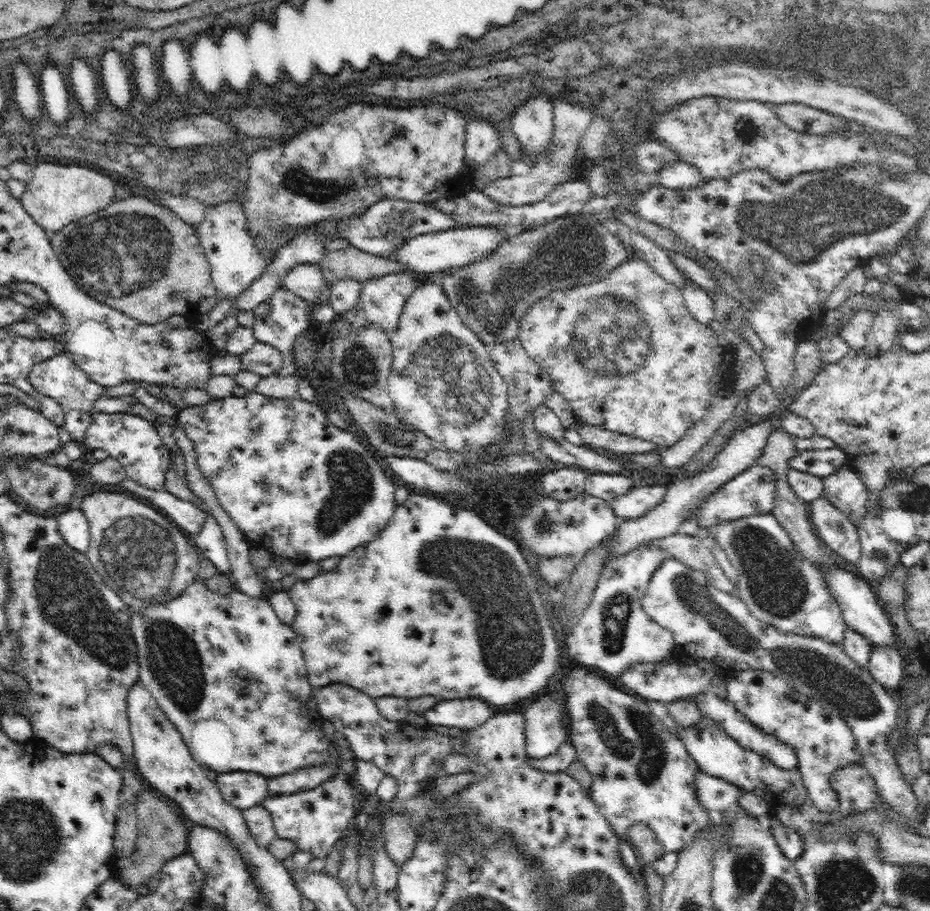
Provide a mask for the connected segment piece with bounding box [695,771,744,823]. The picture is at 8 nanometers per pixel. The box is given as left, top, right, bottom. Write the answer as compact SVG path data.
M702 771L697 772L695 784L697 785L697 801L708 811L712 821L721 823L726 812L740 807L738 799L744 789L739 786Z

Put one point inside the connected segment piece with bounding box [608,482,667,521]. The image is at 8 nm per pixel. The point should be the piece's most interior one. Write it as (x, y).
(639, 501)

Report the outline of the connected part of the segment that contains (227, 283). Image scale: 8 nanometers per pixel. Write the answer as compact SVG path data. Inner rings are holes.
M224 202L209 206L205 218L196 226L199 242L211 264L211 278L220 299L236 299L256 280L262 277L273 259L257 248L256 238L249 233L248 220L243 206L237 202Z

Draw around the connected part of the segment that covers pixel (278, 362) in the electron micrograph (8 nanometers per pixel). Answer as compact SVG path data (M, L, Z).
M256 342L241 358L244 370L255 372L262 377L277 373L284 362L282 354L274 346L260 342Z

